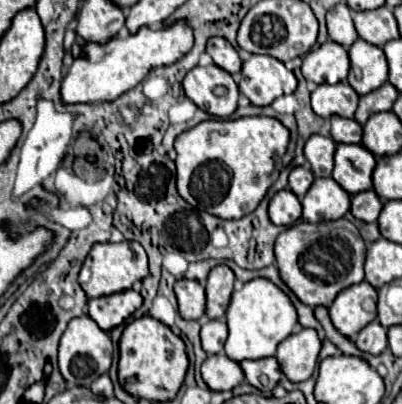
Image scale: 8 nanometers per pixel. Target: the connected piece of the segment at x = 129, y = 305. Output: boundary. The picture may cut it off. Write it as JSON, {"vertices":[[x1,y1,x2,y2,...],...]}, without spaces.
{"vertices":[[125,289,107,297,97,297,89,301,89,317,103,329,109,331,123,321,127,321,139,307,143,305,143,297,133,291]]}

